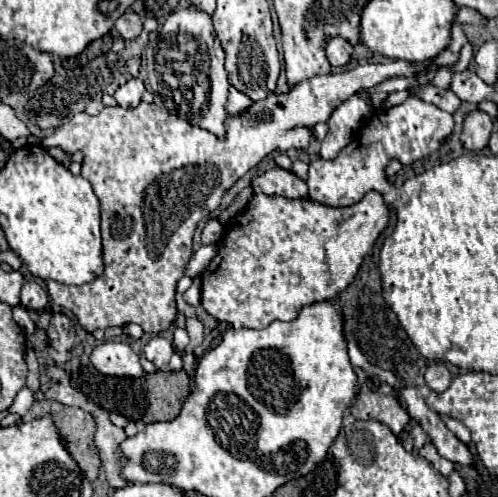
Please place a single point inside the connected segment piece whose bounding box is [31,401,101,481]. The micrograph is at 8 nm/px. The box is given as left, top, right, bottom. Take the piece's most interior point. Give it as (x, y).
(76, 427)

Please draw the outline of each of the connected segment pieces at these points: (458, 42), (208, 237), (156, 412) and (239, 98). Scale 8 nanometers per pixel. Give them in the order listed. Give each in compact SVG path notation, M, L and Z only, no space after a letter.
M455 23L455 25L453 25L453 31L451 31L451 45L449 45L449 49L459 51L465 43L467 43L467 37L465 37L465 33L463 33L461 25L459 25L459 23Z
M211 219L211 221L205 225L203 233L201 233L201 241L203 241L203 243L215 243L215 241L221 237L221 229L223 229L223 225L221 225L217 219Z
M81 367L79 373L73 374L71 384L81 389L91 401L101 405L105 411L119 413L127 417L129 421L143 421L143 423L155 423L155 421L173 421L189 397L189 375L181 371L157 371L153 375L143 375L139 379L133 377L105 377L95 367Z
M229 87L229 101L227 101L227 113L231 117L237 117L241 113L245 113L251 107L251 99L243 93L239 93L235 87Z

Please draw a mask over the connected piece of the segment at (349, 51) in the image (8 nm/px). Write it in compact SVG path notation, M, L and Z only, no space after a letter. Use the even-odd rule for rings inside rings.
M333 37L327 43L325 51L327 51L327 59L333 67L345 67L351 61L351 55L353 55L353 47L341 37Z

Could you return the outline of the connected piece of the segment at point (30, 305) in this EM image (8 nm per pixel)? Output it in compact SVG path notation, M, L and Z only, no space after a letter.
M27 281L23 287L21 287L21 305L25 309L33 309L33 311L41 311L45 309L49 301L49 293L45 287L41 287L39 283L33 283L33 281Z

